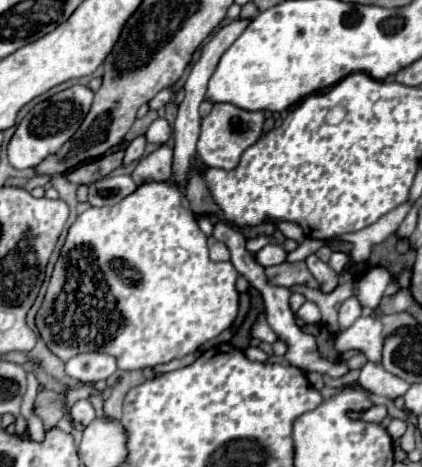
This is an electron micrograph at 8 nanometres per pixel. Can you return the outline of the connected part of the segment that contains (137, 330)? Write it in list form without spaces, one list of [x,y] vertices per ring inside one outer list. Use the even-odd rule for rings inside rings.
[[[181,104],[173,126],[175,130],[173,180],[179,186],[167,186],[163,182],[143,184],[131,196],[127,196],[127,200],[121,200],[115,206],[89,208],[81,216],[77,216],[77,220],[71,224],[59,260],[53,268],[53,276],[49,280],[45,300],[35,316],[35,324],[39,334],[43,336],[43,342],[63,362],[83,352],[105,352],[117,358],[117,366],[121,370],[143,370],[195,352],[203,342],[219,336],[223,330],[227,330],[233,324],[239,308],[239,293],[235,287],[239,274],[231,262],[209,260],[207,236],[199,230],[193,212],[183,207],[181,203],[185,176],[191,168],[191,162],[197,156],[195,144],[199,138],[199,124],[201,124],[199,112],[187,112],[187,116],[183,116],[183,104]],[[85,248],[89,248],[95,254],[95,260],[103,272],[109,292],[115,296],[115,306],[101,306],[101,308],[87,306],[85,302],[87,274],[83,268],[77,270],[77,266],[81,266],[81,260],[85,260],[83,258]]]

